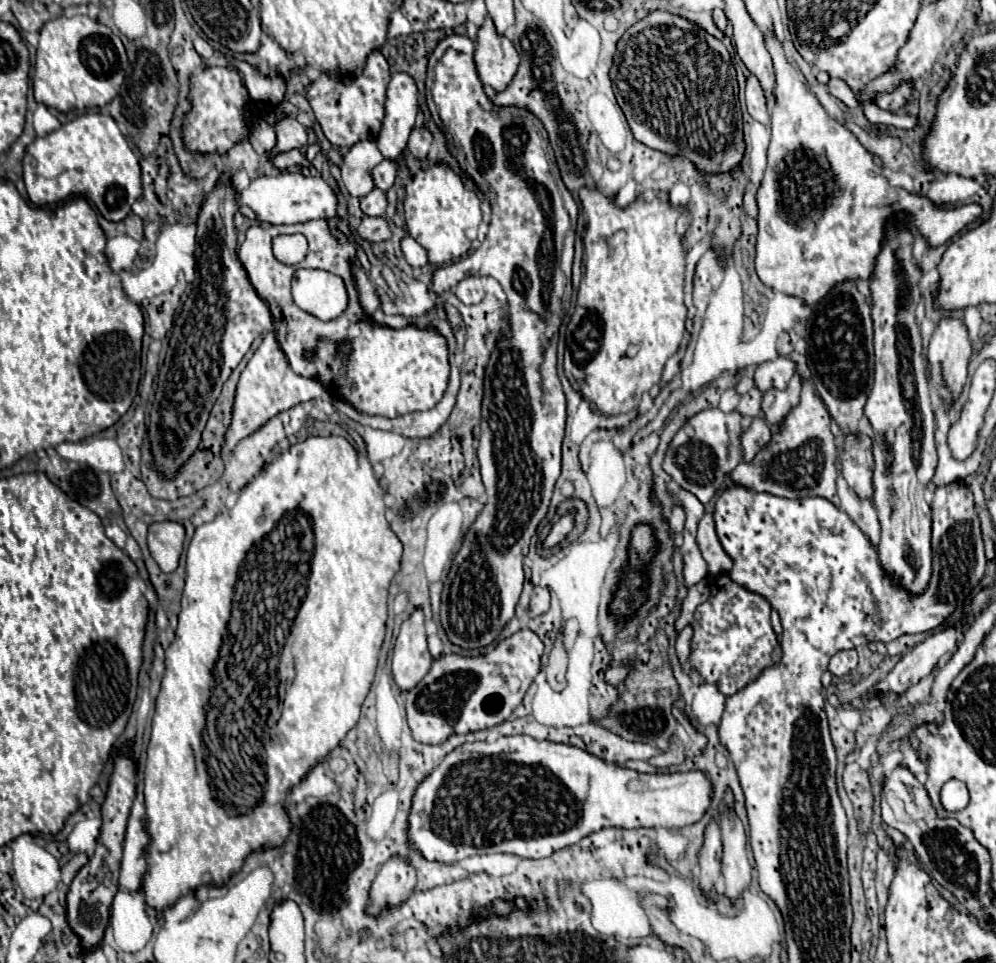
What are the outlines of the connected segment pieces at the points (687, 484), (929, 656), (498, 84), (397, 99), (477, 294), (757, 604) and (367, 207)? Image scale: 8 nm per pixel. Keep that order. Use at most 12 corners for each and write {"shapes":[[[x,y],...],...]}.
{"shapes":[[[703,410],[663,470],[707,504],[741,460],[741,414]],[[947,626],[917,644],[875,692],[905,692],[957,646]],[[489,16],[479,28],[475,64],[497,92],[511,82],[519,54]],[[405,72],[387,86],[377,146],[397,160],[417,116],[417,86]],[[477,276],[461,280],[455,296],[463,304],[477,304],[485,290]],[[717,576],[691,668],[737,694],[773,666],[769,602]],[[375,188],[361,198],[367,216],[383,216],[387,208],[385,192]]]}

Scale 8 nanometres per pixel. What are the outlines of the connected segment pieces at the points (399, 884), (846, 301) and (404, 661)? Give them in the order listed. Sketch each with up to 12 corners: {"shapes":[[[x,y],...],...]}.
{"shapes":[[[407,858],[387,860],[371,888],[369,912],[401,904],[415,888]],[[857,282],[805,322],[811,380],[859,432],[873,384],[873,324]],[[423,612],[401,626],[393,648],[393,680],[407,692],[431,668]]]}

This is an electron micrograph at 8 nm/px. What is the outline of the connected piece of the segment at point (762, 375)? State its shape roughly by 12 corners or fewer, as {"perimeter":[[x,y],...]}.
{"perimeter":[[779,356],[757,366],[755,386],[785,388],[795,372],[789,358]]}

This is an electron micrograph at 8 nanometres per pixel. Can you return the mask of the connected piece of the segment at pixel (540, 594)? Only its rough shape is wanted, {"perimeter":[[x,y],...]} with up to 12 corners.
{"perimeter":[[535,586],[531,612],[545,614],[549,610],[549,590]]}

